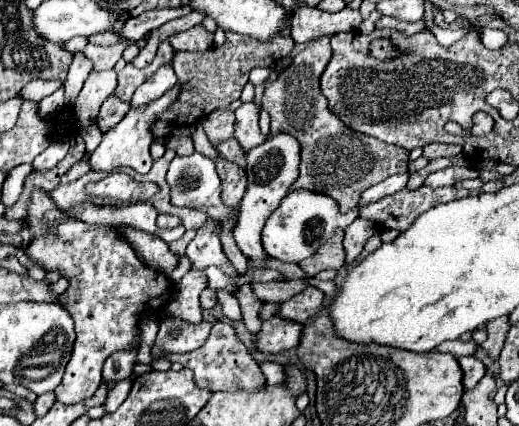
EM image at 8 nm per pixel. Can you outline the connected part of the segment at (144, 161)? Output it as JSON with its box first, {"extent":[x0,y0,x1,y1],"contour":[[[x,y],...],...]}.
{"extent":[91,84,183,174],"contour":[[[177,84],[177,86],[173,86],[171,90],[167,90],[161,98],[157,98],[157,100],[145,104],[145,106],[135,106],[133,110],[129,110],[117,126],[113,126],[109,132],[103,134],[101,144],[99,144],[99,146],[95,148],[95,152],[91,154],[93,170],[107,170],[107,172],[109,172],[109,170],[113,170],[113,168],[117,168],[117,166],[131,166],[135,172],[147,174],[149,168],[151,168],[151,164],[153,164],[151,154],[149,154],[149,146],[151,146],[151,142],[153,142],[153,132],[151,132],[151,128],[153,128],[153,124],[159,120],[159,116],[179,98],[179,92],[181,92],[181,90],[183,90],[183,88]]]}

